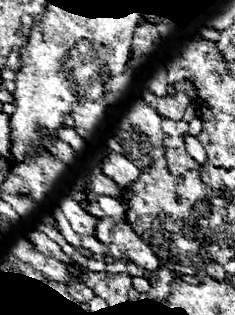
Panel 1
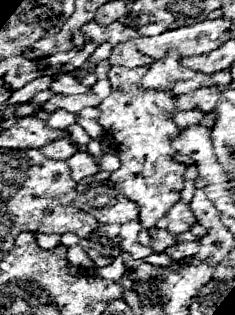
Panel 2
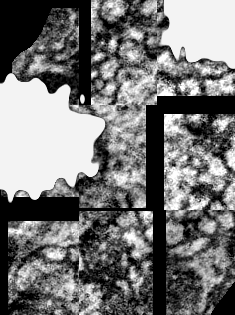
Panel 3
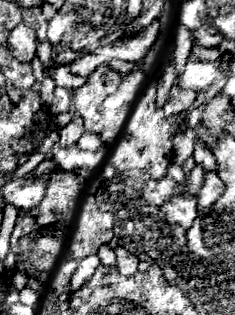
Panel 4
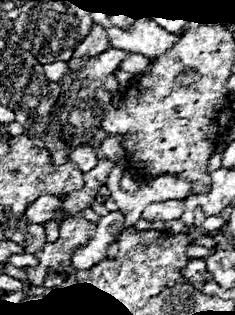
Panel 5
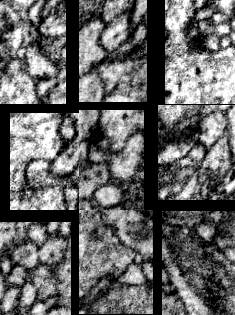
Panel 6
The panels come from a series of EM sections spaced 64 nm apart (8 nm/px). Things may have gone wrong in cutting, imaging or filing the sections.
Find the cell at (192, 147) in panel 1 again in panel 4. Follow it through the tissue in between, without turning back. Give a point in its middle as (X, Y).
(86, 270)

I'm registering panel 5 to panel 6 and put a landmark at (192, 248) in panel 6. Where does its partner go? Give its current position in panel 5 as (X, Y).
(32, 81)

